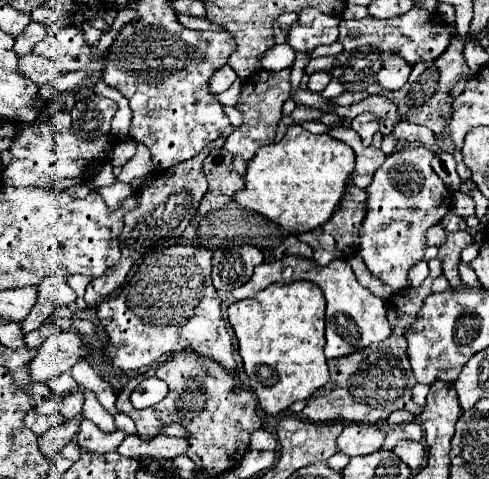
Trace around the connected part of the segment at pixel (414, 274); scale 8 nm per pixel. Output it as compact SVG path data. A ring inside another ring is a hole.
M419 261L419 265L415 265L411 271L409 271L409 285L411 287L419 287L423 283L423 279L427 277L429 269L427 269L427 261Z

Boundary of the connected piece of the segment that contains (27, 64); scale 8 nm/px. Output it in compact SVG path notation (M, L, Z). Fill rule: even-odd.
M33 53L19 59L19 73L23 73L27 79L31 79L39 87L43 87L49 81L53 81L55 77L59 77L57 67L53 67L53 63L49 63L49 59L41 59L39 55L33 55Z

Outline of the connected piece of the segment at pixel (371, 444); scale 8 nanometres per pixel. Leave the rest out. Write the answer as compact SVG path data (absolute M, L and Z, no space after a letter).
M347 425L341 433L341 437L337 439L339 451L355 457L355 455L369 455L377 449L381 449L383 441L385 441L387 431L375 425Z

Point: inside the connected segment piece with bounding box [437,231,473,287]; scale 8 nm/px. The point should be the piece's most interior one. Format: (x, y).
(449, 254)

